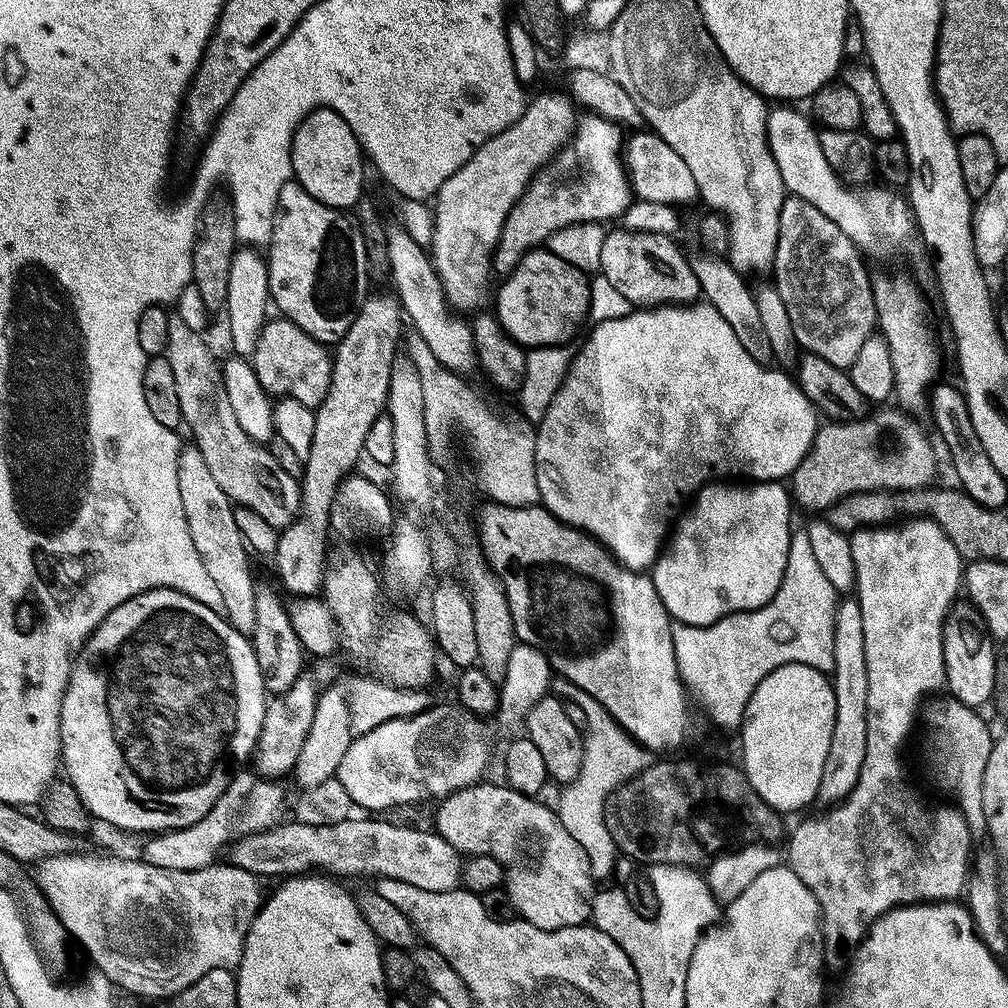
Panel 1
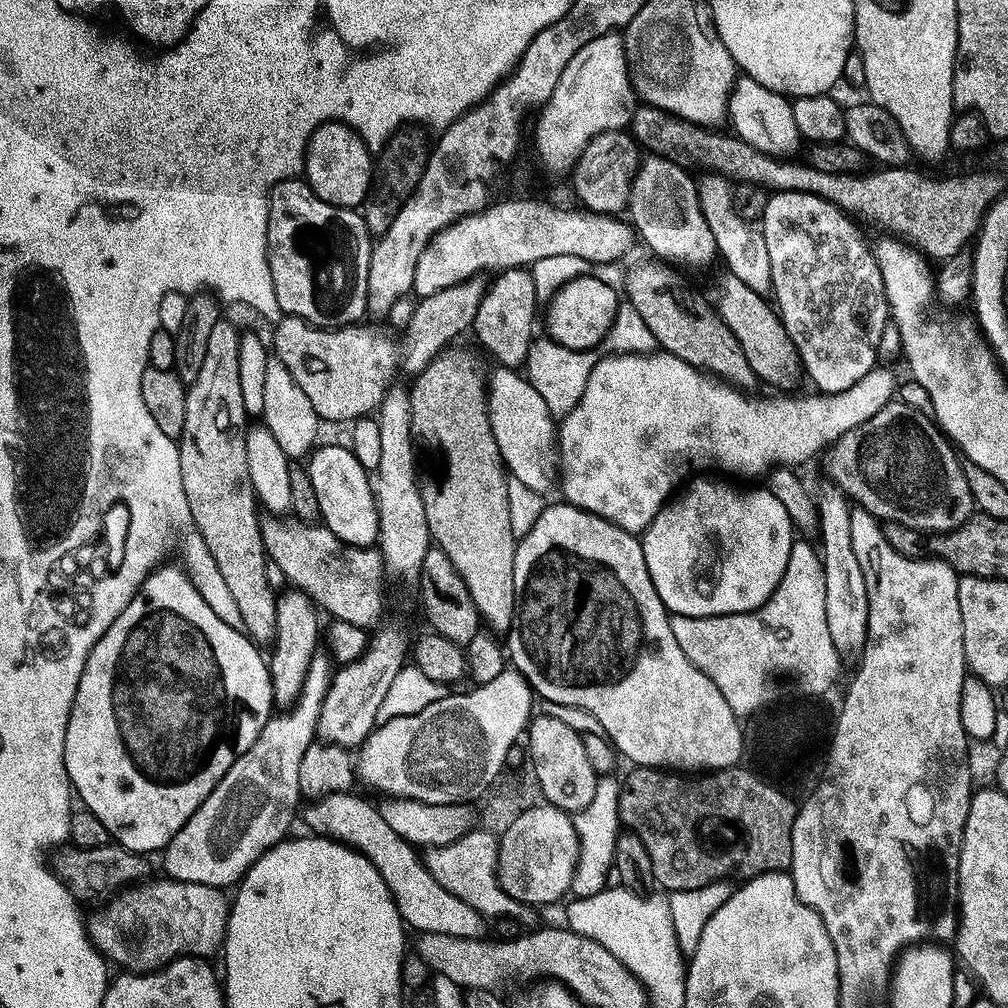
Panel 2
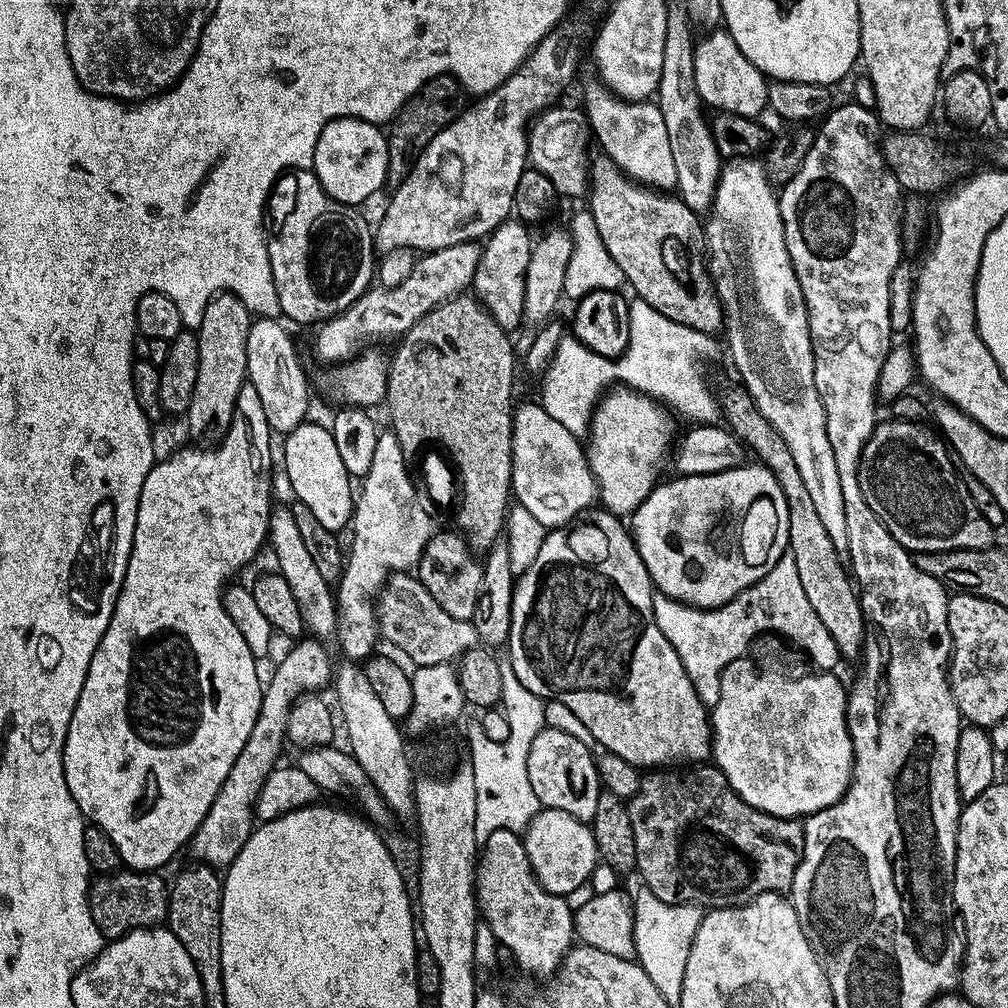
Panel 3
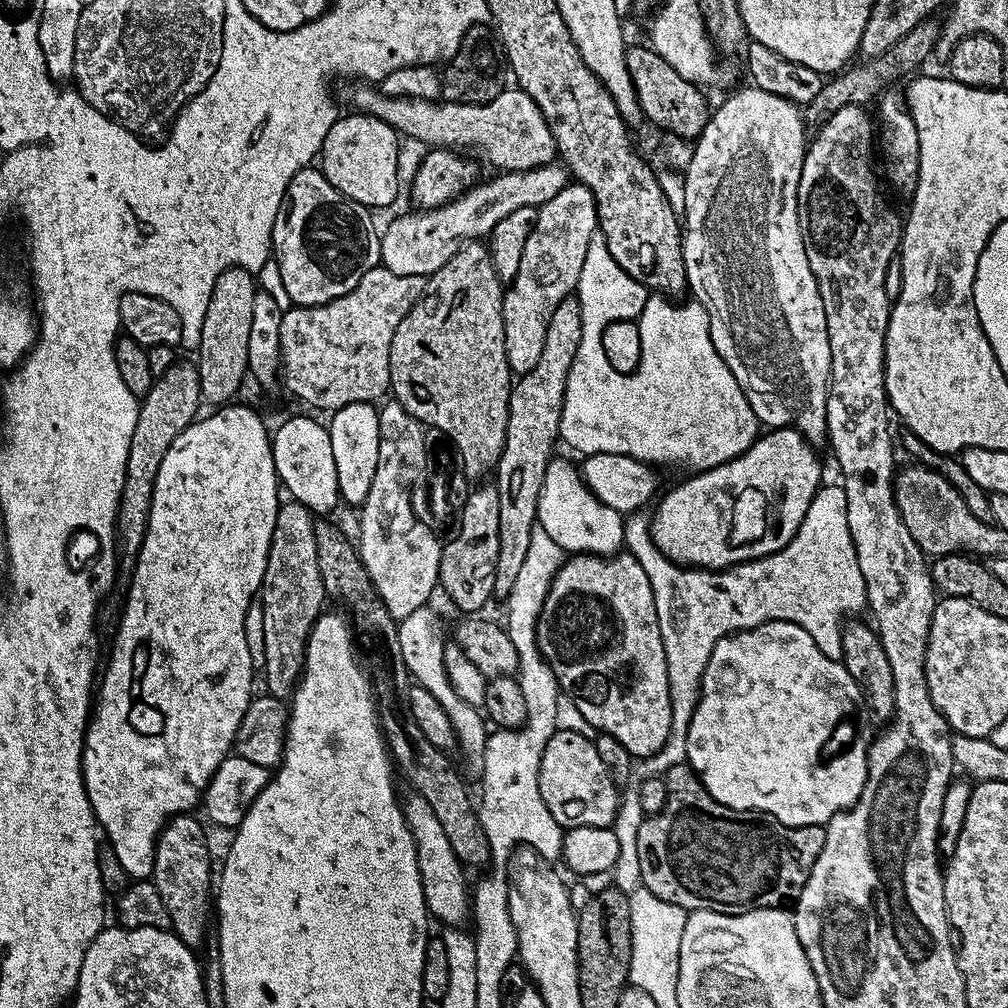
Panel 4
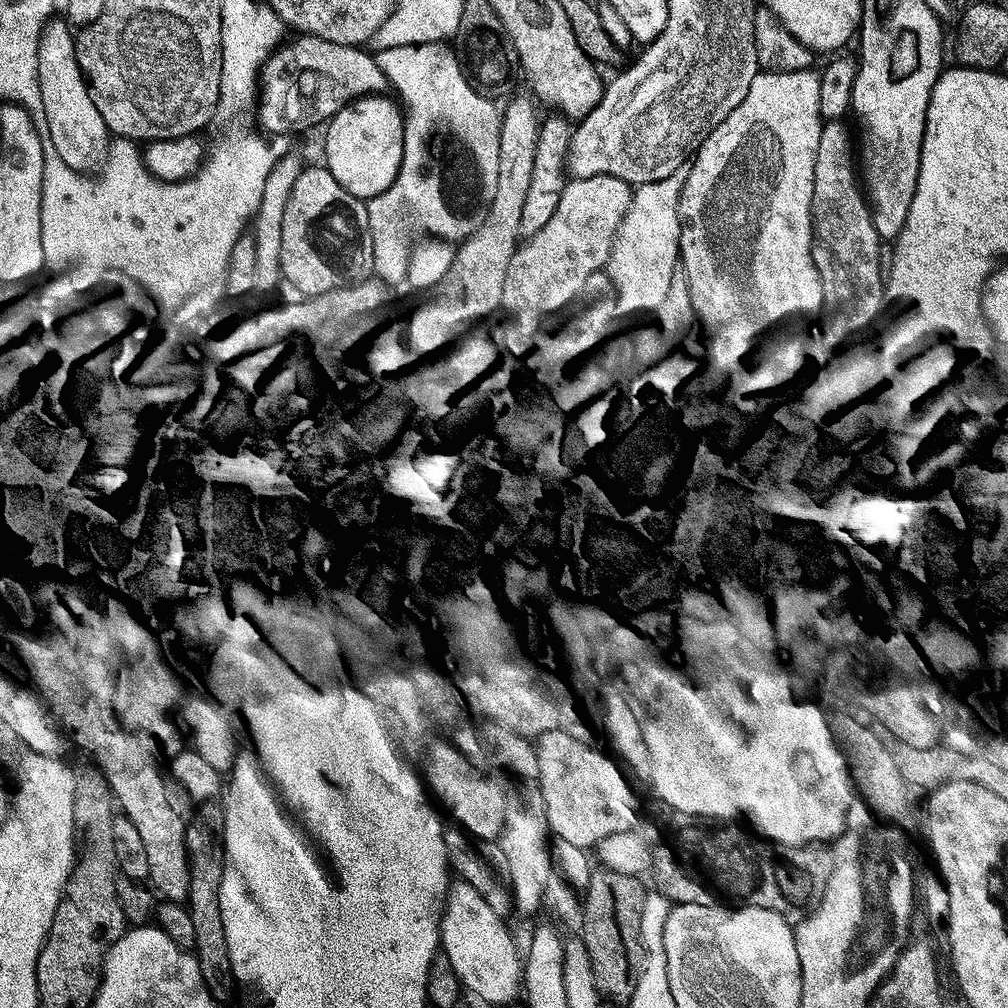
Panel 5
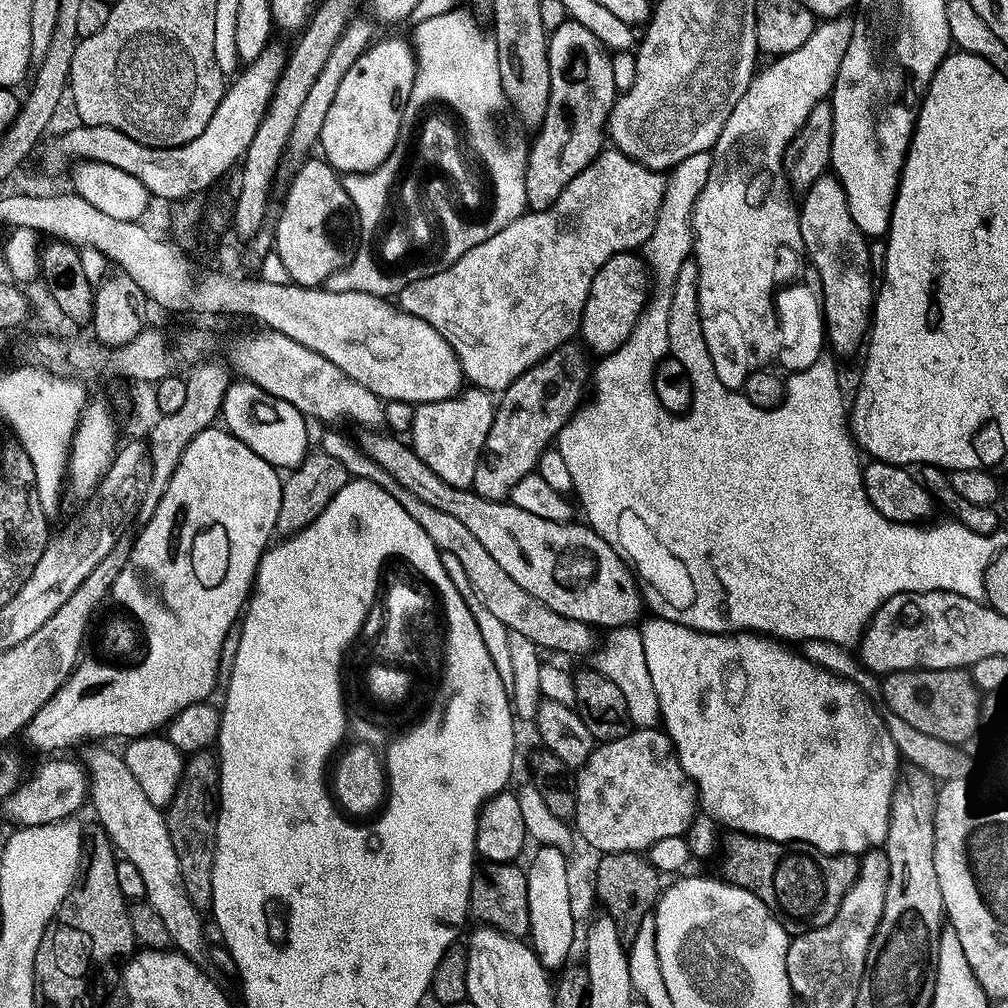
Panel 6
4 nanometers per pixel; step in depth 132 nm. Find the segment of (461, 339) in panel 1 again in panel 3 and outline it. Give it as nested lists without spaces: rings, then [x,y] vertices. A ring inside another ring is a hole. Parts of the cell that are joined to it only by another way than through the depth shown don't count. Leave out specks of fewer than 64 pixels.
[[[526,402],[513,409],[511,448],[513,497],[545,529],[573,523],[592,506],[592,502],[595,503],[598,489],[581,439],[550,418],[550,414],[538,402]]]

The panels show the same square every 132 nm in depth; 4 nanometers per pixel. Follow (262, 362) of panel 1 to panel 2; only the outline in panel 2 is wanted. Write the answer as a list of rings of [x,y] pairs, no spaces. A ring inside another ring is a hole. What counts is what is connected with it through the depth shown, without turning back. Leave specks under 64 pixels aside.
[[[287,314],[281,315],[280,319],[275,321],[272,332],[272,344],[270,340],[270,348],[274,356],[279,359],[286,369],[290,372],[294,381],[302,388],[303,393],[307,398],[310,398],[310,403],[317,411],[319,419],[326,422],[326,420],[348,420],[347,422],[355,422],[361,418],[367,417],[369,414],[375,413],[379,409],[380,404],[384,400],[384,396],[388,389],[393,387],[396,376],[396,363],[400,360],[400,348],[396,345],[396,340],[391,336],[393,333],[387,327],[375,328],[374,325],[368,324],[372,322],[364,322],[359,326],[345,326],[342,328],[317,328],[315,324],[311,324],[308,320],[303,320],[297,316],[290,316]]]

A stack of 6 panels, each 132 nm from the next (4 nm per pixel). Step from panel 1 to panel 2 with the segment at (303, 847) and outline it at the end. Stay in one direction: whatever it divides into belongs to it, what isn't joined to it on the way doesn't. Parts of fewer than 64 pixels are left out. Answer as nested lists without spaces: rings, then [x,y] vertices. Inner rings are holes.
[[[472,828],[457,836],[448,844],[443,844],[437,848],[429,847],[423,853],[424,865],[434,874],[434,879],[438,881],[438,886],[450,890],[450,894],[466,902],[467,906],[472,906],[474,910],[484,918],[490,916],[520,916],[526,912],[525,905],[510,898],[502,886],[499,885],[496,867],[499,862],[498,836],[481,828]]]

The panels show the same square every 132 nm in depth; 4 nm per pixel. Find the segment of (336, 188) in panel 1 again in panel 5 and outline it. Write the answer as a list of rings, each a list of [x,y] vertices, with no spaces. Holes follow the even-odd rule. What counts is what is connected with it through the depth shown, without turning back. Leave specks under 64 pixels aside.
[[[387,95],[364,96],[361,100],[355,100],[352,104],[347,104],[342,110],[338,110],[338,114],[327,121],[326,124],[328,133],[324,136],[323,163],[330,170],[330,174],[334,174],[334,178],[338,178],[338,182],[346,191],[365,202],[372,196],[382,194],[395,182],[400,163],[403,160],[405,113],[395,99],[392,99],[393,101],[388,99]]]

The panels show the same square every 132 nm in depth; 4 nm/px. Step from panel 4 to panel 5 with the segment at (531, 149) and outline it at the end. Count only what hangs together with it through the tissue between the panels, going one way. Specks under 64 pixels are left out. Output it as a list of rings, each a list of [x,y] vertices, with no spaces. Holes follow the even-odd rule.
[[[306,36],[295,37],[293,44],[281,43],[280,47],[269,56],[268,61],[260,69],[258,77],[258,112],[260,108],[259,127],[265,133],[276,138],[284,138],[287,132],[300,132],[303,128],[312,128],[315,124],[323,125],[338,114],[338,110],[361,100],[364,96],[382,96],[389,91],[390,85],[381,61],[376,60],[370,53],[364,52],[363,47],[354,44],[339,44],[326,42],[326,38]]]

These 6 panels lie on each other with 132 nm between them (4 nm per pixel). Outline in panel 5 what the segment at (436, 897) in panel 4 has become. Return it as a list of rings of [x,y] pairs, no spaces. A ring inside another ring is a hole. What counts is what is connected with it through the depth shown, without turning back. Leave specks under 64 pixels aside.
[[[457,879],[449,883],[448,894],[444,897],[444,912],[440,915],[439,947],[449,960],[453,977],[488,1004],[508,1004],[522,992],[522,956],[519,951],[516,953],[512,932],[504,923],[505,917],[494,914],[494,910],[490,910],[490,906],[479,897],[478,890],[474,890],[465,880]]]

